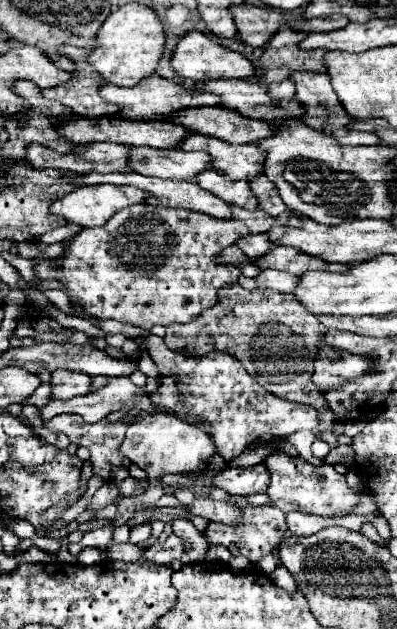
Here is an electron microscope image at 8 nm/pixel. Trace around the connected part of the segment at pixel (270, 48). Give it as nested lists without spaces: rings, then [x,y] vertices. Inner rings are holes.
[[[282,30],[270,44],[266,46],[260,66],[264,68],[264,76],[256,78],[264,84],[280,84],[278,80],[288,80],[292,72],[326,72],[324,68],[324,54],[326,50],[302,50],[300,42],[306,38],[304,32],[296,30]]]

